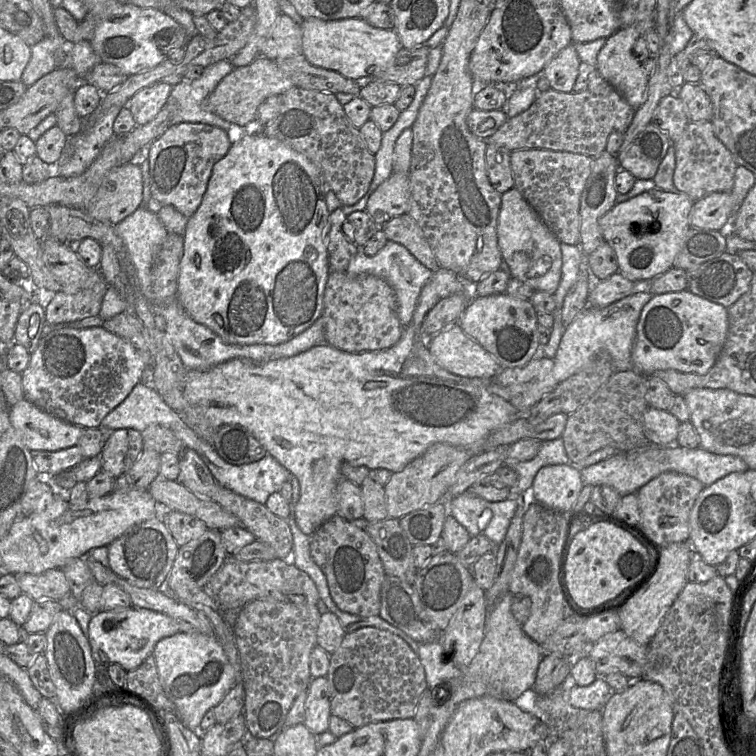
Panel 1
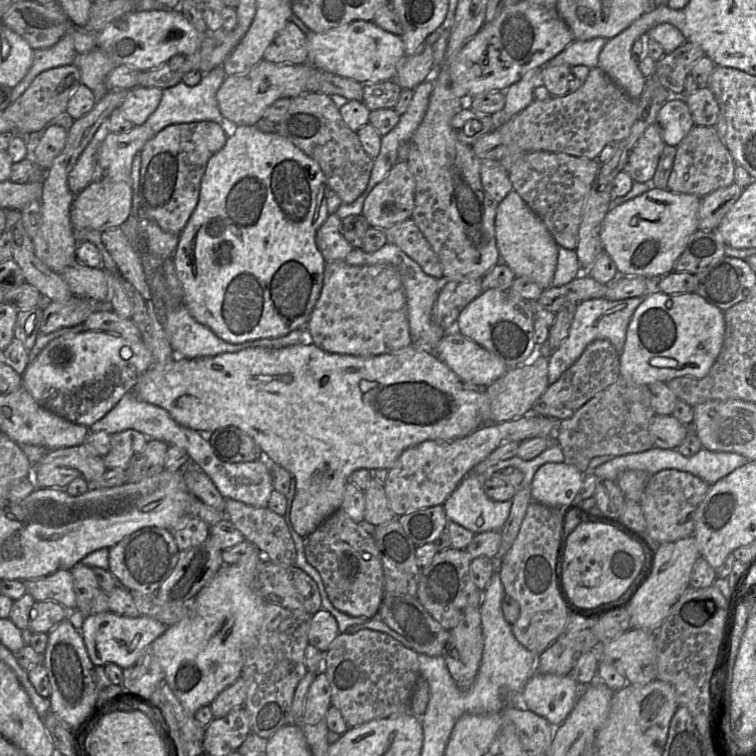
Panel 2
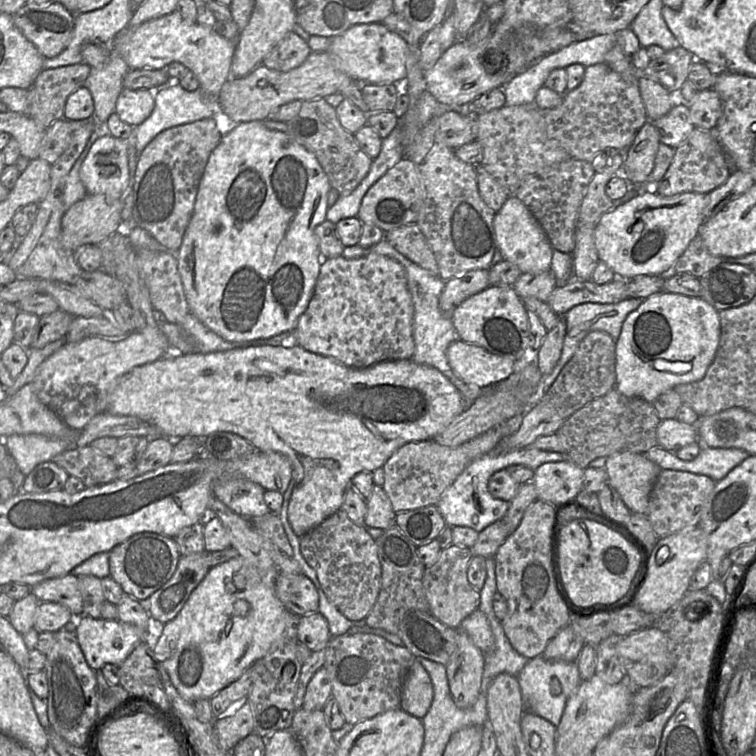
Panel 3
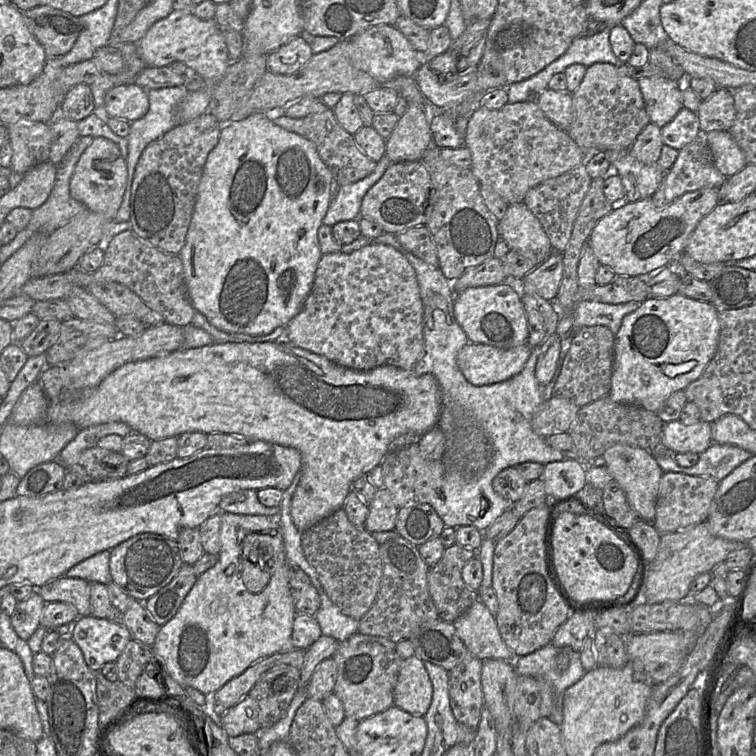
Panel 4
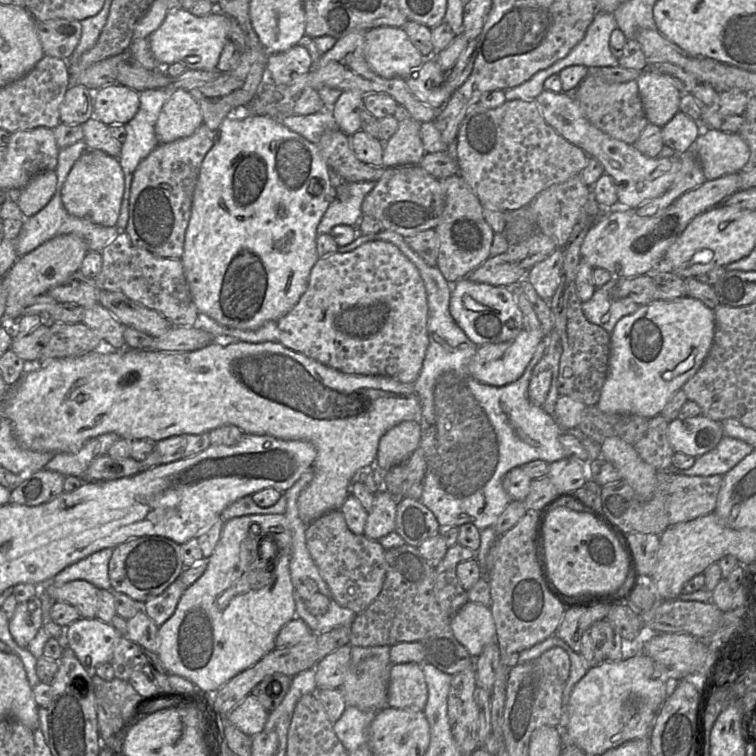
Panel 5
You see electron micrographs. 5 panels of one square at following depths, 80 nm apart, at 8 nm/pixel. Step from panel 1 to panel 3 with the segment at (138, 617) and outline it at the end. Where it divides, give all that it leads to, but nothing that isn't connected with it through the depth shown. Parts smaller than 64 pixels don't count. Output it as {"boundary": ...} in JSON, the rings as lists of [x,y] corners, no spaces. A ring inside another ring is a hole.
{"boundary":[[[86,615],[77,617],[75,634],[88,665],[94,671],[102,669],[106,664],[115,664],[120,667],[139,643],[152,644],[154,648],[159,637],[159,630],[155,630],[154,634],[151,635],[132,624],[121,622],[118,619],[106,620]]]}

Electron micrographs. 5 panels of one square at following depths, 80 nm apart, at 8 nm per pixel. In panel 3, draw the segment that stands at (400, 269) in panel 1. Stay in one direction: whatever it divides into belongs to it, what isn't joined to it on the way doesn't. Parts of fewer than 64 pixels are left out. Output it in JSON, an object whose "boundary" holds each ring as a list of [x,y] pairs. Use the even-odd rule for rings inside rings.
{"boundary":[[[385,238],[370,248],[361,247],[359,244],[344,247],[342,256],[346,259],[357,259],[370,253],[380,254],[395,259],[406,271],[408,289],[410,291],[414,307],[413,339],[415,352],[411,359],[417,364],[429,365],[442,372],[459,390],[463,400],[465,401],[466,407],[471,405],[482,393],[484,393],[486,387],[479,387],[475,384],[464,382],[449,365],[446,353],[447,348],[451,342],[460,338],[452,320],[446,318],[439,309],[439,298],[444,288],[445,281],[440,278],[438,274],[434,274],[422,268],[398,252]]]}

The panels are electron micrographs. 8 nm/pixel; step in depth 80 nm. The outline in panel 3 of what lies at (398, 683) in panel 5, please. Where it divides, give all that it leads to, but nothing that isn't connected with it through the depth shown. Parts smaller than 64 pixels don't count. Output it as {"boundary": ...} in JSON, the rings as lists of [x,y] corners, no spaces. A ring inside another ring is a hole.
{"boundary":[[[415,659],[404,680],[400,708],[410,715],[423,719],[433,701],[433,685],[428,672]]]}

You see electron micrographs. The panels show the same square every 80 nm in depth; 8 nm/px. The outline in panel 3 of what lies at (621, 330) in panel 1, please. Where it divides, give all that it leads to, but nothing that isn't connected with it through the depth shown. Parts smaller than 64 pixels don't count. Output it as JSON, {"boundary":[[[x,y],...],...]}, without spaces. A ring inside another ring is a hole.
{"boundary":[[[627,298],[617,303],[585,302],[575,305],[570,310],[568,310],[562,316],[566,323],[566,335],[564,337],[560,358],[549,374],[542,375],[542,378],[535,389],[536,403],[542,399],[542,396],[545,394],[547,388],[552,382],[556,380],[565,364],[575,353],[579,343],[589,332],[595,330],[605,331],[610,334],[615,340],[617,340],[620,336],[622,325],[626,317],[630,312],[637,309],[643,300],[644,299],[641,298]]]}

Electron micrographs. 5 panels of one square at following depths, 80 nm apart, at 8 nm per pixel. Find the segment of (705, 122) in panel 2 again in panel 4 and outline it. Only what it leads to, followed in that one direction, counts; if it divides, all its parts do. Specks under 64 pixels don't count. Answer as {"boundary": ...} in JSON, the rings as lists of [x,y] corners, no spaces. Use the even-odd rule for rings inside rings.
{"boundary":[[[718,88],[708,99],[701,101],[695,113],[698,115],[702,133],[728,131],[736,118],[732,92]]]}

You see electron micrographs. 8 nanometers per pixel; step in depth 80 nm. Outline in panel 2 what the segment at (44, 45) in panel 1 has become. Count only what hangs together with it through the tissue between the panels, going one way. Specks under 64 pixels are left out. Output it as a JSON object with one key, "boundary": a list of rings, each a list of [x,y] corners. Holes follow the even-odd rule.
{"boundary":[[[65,34],[55,45],[33,50],[33,62],[25,77],[12,88],[11,101],[17,100],[43,71],[74,63],[77,52],[71,34]]]}

